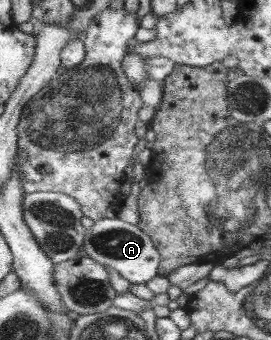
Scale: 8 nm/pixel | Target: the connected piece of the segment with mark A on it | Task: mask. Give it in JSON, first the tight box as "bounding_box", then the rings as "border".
{"bounding_box":[83,217,162,285],"border":[[[118,217],[94,221],[93,226],[87,231],[83,250],[87,257],[99,261],[105,267],[114,268],[133,284],[146,285],[160,274],[162,255],[155,247],[152,236],[139,225],[129,224]]]}

